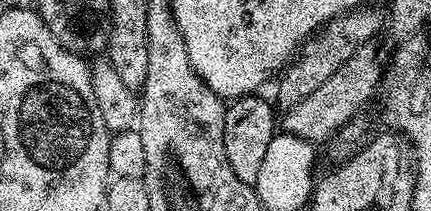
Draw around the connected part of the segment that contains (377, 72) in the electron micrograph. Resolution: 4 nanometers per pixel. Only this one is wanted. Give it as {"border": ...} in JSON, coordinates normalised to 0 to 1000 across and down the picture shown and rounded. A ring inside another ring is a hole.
{"border":[[[872,204],[833,218],[833,237],[824,237],[824,256],[814,256],[814,275],[805,275],[805,294],[749,389],[749,408],[740,408],[740,427],[712,445],[691,498],[659,517],[661,555],[650,555],[650,602],[729,692],[768,659],[872,445],[875,393],[884,379],[884,265],[875,223]]]}

